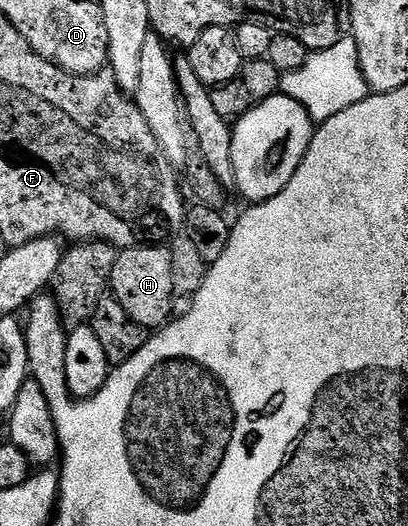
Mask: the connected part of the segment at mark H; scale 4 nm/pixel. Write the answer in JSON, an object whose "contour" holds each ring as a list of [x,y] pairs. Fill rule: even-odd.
{"contour":[[[143,244],[137,248],[121,249],[112,266],[108,288],[120,306],[128,310],[128,318],[132,318],[132,322],[147,330],[166,327],[174,312],[172,254],[169,247]]]}

